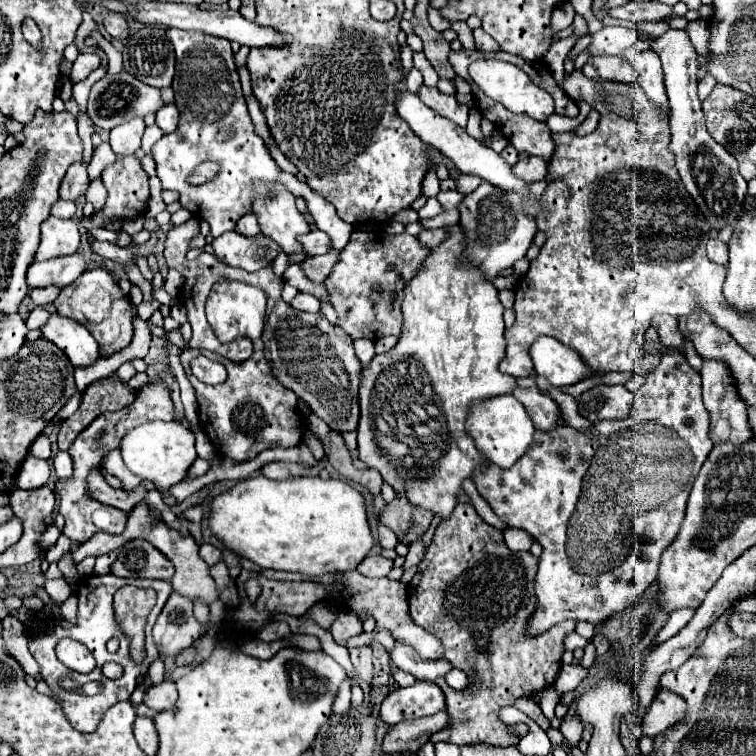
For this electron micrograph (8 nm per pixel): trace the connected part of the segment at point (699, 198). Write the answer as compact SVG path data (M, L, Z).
M670 29L662 37L652 39L652 49L660 55L666 75L666 91L670 99L670 131L672 131L670 151L676 155L676 167L680 179L684 181L688 193L706 215L712 231L718 231L724 225L734 225L746 197L746 181L738 173L738 161L706 131L706 119L700 107L700 99L696 95L698 53L692 47L686 31L678 29Z

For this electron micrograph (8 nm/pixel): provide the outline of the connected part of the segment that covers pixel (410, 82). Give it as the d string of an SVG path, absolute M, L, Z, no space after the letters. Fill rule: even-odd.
M413 67L406 78L407 90L417 93L420 85L423 84L423 76L418 69Z

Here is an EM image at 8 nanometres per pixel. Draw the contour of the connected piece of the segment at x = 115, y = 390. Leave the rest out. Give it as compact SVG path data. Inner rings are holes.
M110 375L106 379L94 381L88 385L88 389L82 393L82 401L78 411L62 421L60 433L58 433L58 447L60 451L68 451L68 447L74 443L76 435L86 429L98 415L106 411L120 411L128 407L136 399L136 389L132 389L128 383L120 381L116 375Z

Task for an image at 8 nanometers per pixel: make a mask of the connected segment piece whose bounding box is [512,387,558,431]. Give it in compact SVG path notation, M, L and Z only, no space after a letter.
M516 387L516 391L512 391L512 395L516 399L522 401L522 405L526 407L532 423L542 429L542 431L550 431L552 427L556 427L556 411L558 405L552 401L552 397L546 397L546 393L542 393L536 387L524 389L524 387Z

